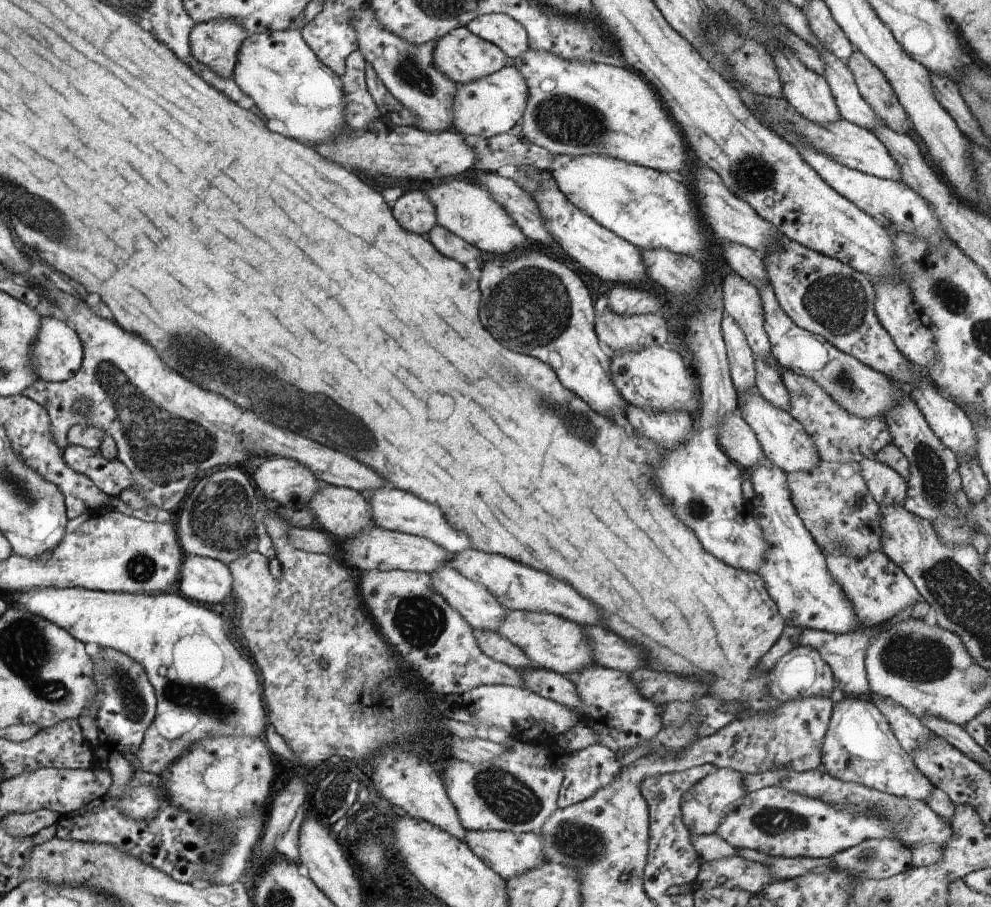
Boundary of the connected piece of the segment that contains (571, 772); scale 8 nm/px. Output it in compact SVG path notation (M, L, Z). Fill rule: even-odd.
M600 743L571 752L564 763L565 780L557 798L560 809L590 798L594 791L607 785L622 767L616 754Z

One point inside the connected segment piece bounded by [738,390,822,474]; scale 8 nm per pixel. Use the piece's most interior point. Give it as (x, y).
(784, 441)

